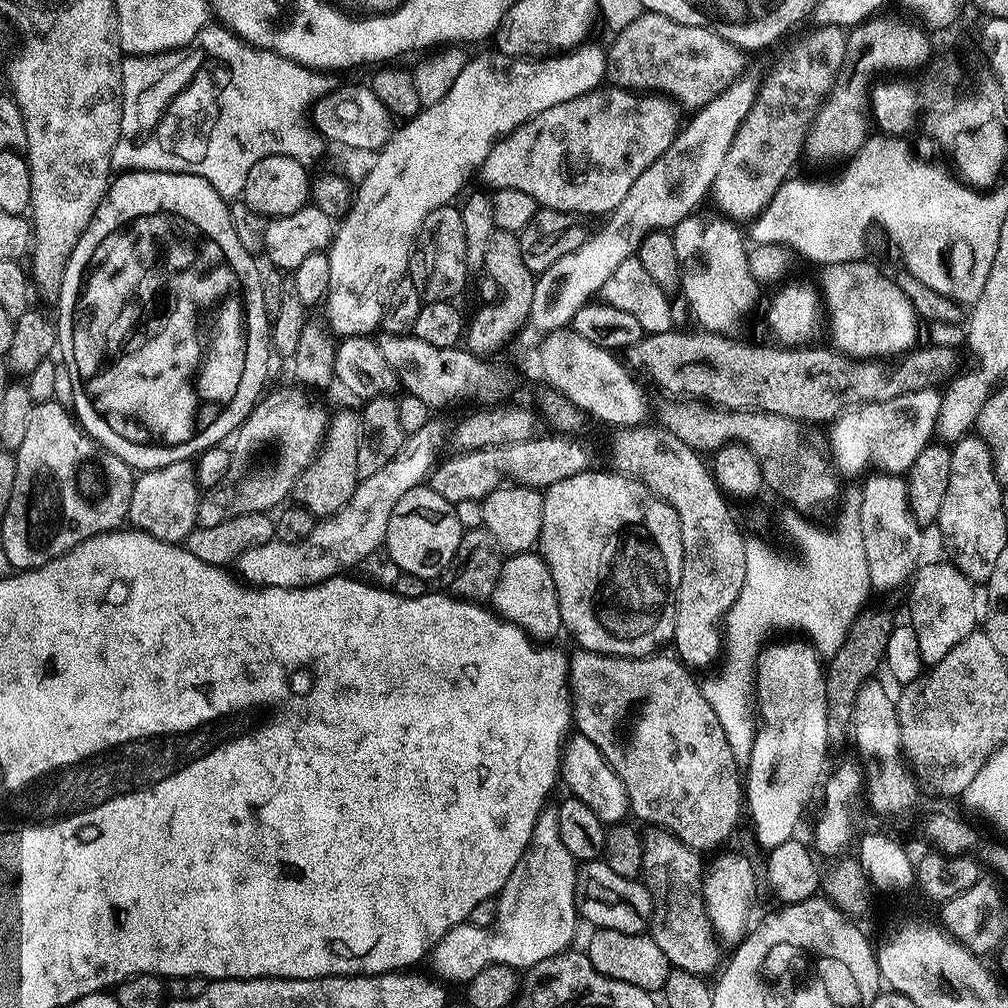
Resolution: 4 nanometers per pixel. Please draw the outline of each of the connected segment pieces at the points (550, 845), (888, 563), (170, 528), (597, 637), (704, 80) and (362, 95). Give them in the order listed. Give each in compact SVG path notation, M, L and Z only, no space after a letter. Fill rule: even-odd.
M545 806L534 822L518 866L514 866L506 886L498 893L496 921L490 928L474 928L462 923L449 930L430 953L432 968L437 972L435 975L449 985L464 986L488 964L527 970L565 951L575 938L578 925L577 867L577 860L566 846L562 846L562 834L558 834L558 807Z
M872 474L864 482L864 489L858 492L858 499L868 583L880 592L892 592L900 587L903 589L921 563L920 551L924 548L921 525L910 514L908 485L903 475Z
M192 460L170 462L170 466L149 468L135 477L130 494L128 520L139 531L148 532L162 542L180 544L197 527L196 507L200 504L202 489L196 482Z
M589 470L582 474L574 474L574 478L566 478L562 482L554 482L544 492L542 506L542 526L538 541L539 555L544 557L546 566L554 578L554 590L558 590L558 610L562 614L562 628L577 640L579 647L586 652L600 652L604 656L650 656L657 651L659 644L669 643L674 634L674 618L676 617L676 591L682 578L684 551L682 550L682 530L678 522L678 514L665 500L659 500L642 482L622 476L615 470L595 472Z
M643 12L634 21L625 23L612 48L609 47L609 71L617 87L635 92L658 93L679 102L693 112L708 104L743 75L747 56L745 51L721 37L711 27L674 22L654 12Z
M348 84L337 87L314 105L314 126L325 141L341 144L344 148L361 148L369 154L384 147L392 138L394 116L372 92L371 87Z

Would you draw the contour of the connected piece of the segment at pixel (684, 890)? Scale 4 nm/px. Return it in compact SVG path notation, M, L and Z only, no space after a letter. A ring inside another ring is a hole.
M655 826L643 833L642 870L640 876L652 899L650 935L666 954L672 968L681 968L695 976L715 973L721 963L717 937L708 921L704 906L704 869L701 853L683 844L672 832ZM720 960L720 961L719 961ZM716 963L717 968L716 968ZM716 968L716 969L715 969Z

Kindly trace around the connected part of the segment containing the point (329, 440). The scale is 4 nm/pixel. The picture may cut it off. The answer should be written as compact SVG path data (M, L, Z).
M340 412L328 421L328 431L316 458L309 462L296 480L294 500L301 508L309 508L313 516L333 516L354 494L358 483L358 442L360 441L360 413Z

